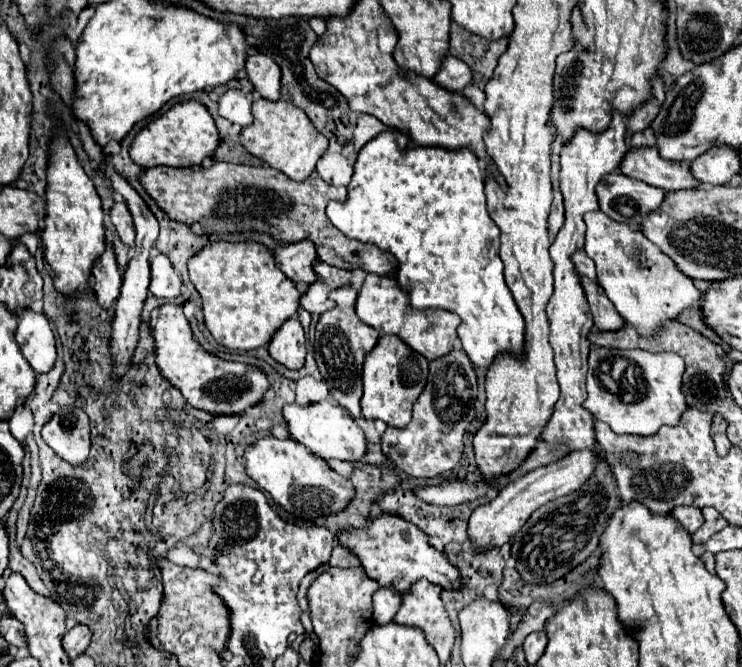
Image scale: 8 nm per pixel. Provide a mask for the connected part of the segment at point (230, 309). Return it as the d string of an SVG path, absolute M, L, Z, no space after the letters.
M218 240L204 246L188 260L188 272L200 292L206 326L218 344L232 350L252 350L272 340L268 352L276 362L290 370L302 368L306 358L306 338L300 320L294 316L300 306L300 292L296 290L296 284L280 272L272 250L252 240Z

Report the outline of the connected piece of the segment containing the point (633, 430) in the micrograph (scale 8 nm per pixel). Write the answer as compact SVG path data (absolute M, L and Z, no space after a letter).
M592 348L588 358L588 398L584 400L584 408L606 422L616 434L642 434L650 436L660 426L676 426L680 416L688 408L686 396L682 394L682 376L684 376L684 360L676 354L654 354L646 350L614 350L614 348Z

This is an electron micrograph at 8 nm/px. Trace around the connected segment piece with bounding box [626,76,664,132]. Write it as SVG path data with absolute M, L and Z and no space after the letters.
M656 76L652 80L652 92L654 92L654 98L650 102L646 102L642 108L638 108L628 118L626 124L628 124L630 132L642 132L642 130L646 130L654 122L654 118L656 118L662 102L664 102L664 88L662 88L662 78L660 76Z

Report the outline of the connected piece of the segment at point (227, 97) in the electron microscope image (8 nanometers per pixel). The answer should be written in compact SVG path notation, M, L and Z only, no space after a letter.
M228 90L220 100L218 100L218 112L226 120L248 126L252 124L252 94L242 92L242 90Z

